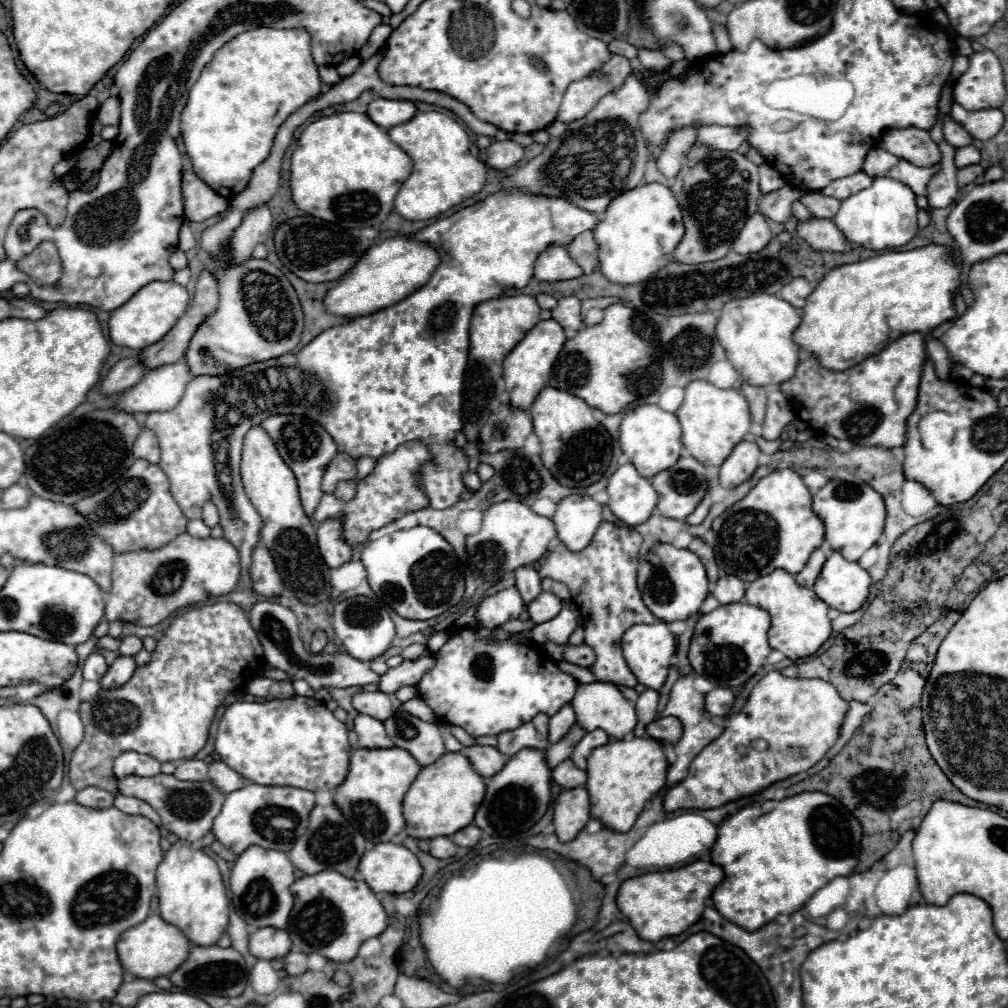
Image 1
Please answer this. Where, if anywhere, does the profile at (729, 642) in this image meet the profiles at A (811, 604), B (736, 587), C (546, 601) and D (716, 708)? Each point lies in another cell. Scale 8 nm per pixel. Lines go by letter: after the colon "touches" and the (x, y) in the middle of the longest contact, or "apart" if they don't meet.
A: touches (770, 620)
B: touches (731, 603)
C: apart
D: touches (724, 686)

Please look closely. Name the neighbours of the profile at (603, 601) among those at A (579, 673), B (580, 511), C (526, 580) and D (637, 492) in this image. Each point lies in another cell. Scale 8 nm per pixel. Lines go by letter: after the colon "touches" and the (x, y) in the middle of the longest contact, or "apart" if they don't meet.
A: touches (592, 674)
B: touches (585, 546)
C: touches (538, 573)
D: touches (625, 524)

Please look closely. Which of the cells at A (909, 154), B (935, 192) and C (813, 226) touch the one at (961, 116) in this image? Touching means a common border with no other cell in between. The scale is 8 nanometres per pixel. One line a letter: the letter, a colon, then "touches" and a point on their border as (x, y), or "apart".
A: apart
B: apart
C: apart

